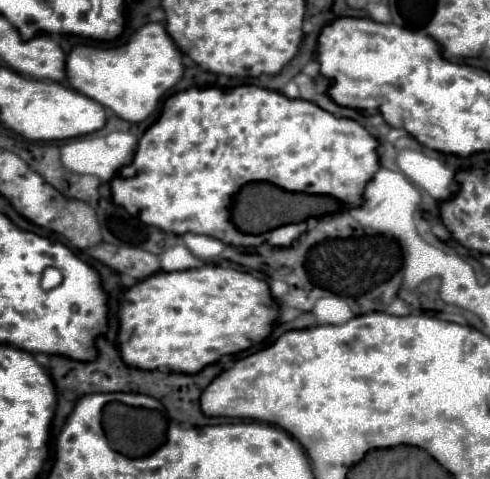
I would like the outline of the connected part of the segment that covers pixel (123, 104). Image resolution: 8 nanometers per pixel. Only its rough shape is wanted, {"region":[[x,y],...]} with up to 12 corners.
{"region":[[163,23],[79,45],[67,83],[131,123],[181,81]]}

